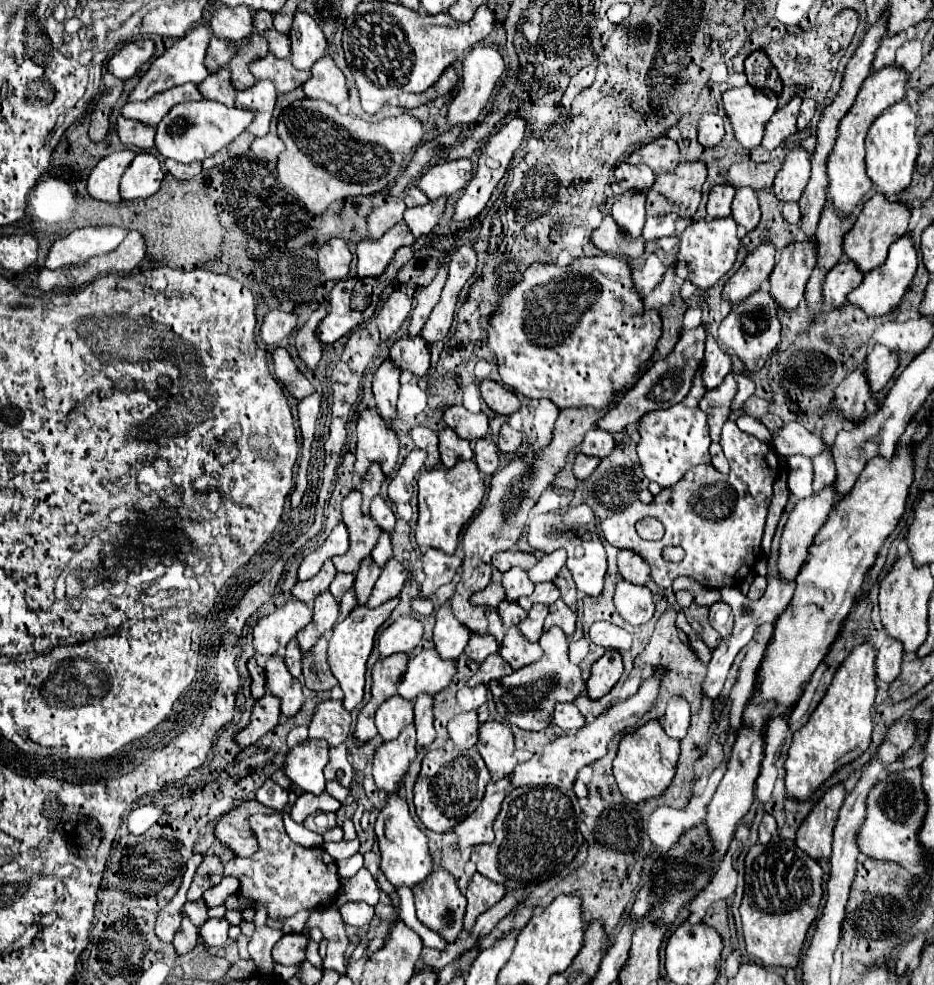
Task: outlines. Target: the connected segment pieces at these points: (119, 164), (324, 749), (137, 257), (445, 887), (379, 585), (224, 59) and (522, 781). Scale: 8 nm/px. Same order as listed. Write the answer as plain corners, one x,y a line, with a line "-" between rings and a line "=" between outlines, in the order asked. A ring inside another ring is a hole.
124,149
118,153
106,155
90,173
88,177
88,193
94,199
118,203
120,197
120,179
124,169
128,169
130,161
136,157
136,151
=
308,739
306,745
288,751
284,773
298,789
320,795
326,783
324,779
326,763
328,763
328,743
=
130,231
122,245
114,253
100,257
100,275
110,271
132,271
146,255
144,237
138,231
=
438,867
430,873
430,877
426,877
426,881
422,881
422,885
416,885
412,889
412,893
414,893
414,901
416,901
418,919
426,927
430,927
432,931
440,933
448,943
454,943
458,933
462,931
462,919
464,919
464,911
466,911
466,897
458,889
456,879
452,877
452,873
=
390,559
382,567
382,575
374,585
374,591
372,591
370,599
368,599
368,605
374,609
374,607
390,601
392,597
398,597
402,587
404,587
404,583
406,583
404,567
396,559
=
212,37
204,65
210,73
216,73
218,69
226,67
234,59
234,53
238,53
238,45
234,41
=
660,667
652,677
644,679
638,693
634,693
632,697
612,705
604,715
596,717
592,723
586,723
586,727
578,729
574,735
564,735
564,737
558,737
556,741
548,743
542,751
538,751
530,761
522,763
522,765
516,765
514,773
512,773
512,783
514,787
522,787
522,785
546,785
546,787
558,787
558,789
570,789
578,777
578,771
604,757
608,753
608,743
620,735
624,729
628,727
636,727
638,719
642,719
656,703
658,699
658,693
660,693
660,685
662,685
662,679
666,675
666,669

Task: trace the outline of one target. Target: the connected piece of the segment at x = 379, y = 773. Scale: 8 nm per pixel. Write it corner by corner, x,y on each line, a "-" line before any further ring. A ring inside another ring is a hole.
414,723
406,725
394,741
384,741
374,757
374,781
380,791
396,791
408,769
408,763
416,757
416,729

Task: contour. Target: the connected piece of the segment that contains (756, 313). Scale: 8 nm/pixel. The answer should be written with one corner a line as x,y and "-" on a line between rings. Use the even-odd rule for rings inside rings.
760,289
746,301
734,305
718,329
718,341
734,349
748,371
760,371
764,367
764,361
776,351
780,343
780,321
776,317
776,309
778,305
770,297
770,293
766,289

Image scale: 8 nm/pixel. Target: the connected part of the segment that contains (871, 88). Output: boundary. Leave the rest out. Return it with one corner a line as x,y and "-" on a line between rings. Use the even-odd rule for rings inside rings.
894,65
890,67
884,67
882,71
878,73
872,73
854,105
850,107
850,111
846,113
846,117
840,121
840,127
838,127
838,137
836,137
836,143
834,143
834,149
830,151
830,157
828,157
828,163
826,163
826,173
828,173
828,187
826,187
826,199
834,205
834,209
848,217
852,215
858,205
862,203
864,195
872,189
872,181
866,173
866,167
864,167
864,137
868,133
868,127
872,125
872,121
884,111
888,109
890,105
894,105
896,101
900,101
904,97
904,83
906,83
906,73

